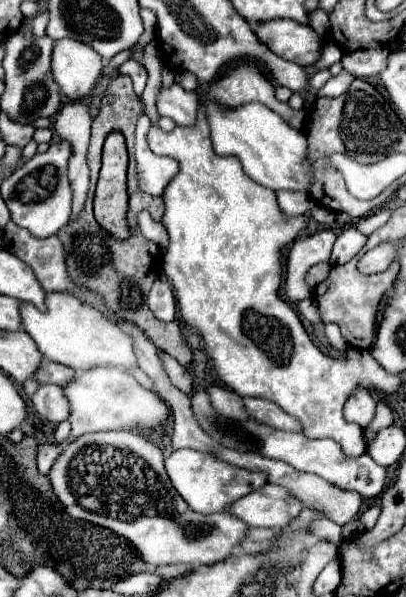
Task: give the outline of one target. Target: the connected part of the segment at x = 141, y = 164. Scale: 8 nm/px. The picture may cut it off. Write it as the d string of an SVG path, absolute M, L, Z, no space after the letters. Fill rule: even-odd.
M144 114L136 126L136 170L138 170L138 184L144 192L152 196L162 196L164 188L170 180L178 174L180 166L174 158L156 156L148 148L146 132L150 128L150 120Z

